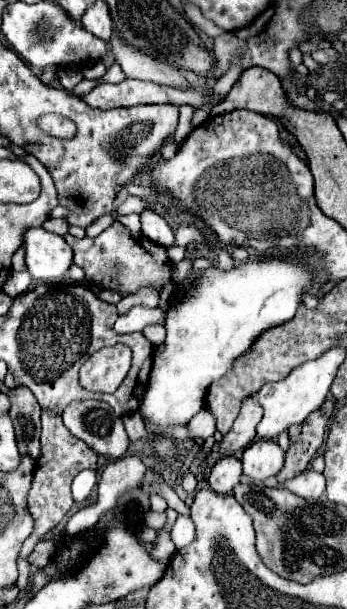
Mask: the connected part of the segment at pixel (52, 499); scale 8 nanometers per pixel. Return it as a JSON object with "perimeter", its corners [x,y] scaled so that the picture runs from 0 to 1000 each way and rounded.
{"perimeter":[[[121,672],[121,750],[115,750],[115,760],[104,760],[104,773],[98,773],[98,787],[92,787],[92,800],[81,806],[81,839],[98,852],[98,872],[92,878],[69,888],[69,898],[63,898],[52,920],[52,951],[46,962],[58,969],[75,969],[86,949],[86,926],[75,918],[110,888],[127,885],[127,878],[138,872],[150,872],[167,856],[190,846],[190,839],[207,833],[213,819],[207,819],[207,810],[202,810],[202,796],[213,790],[213,783],[236,773],[236,770],[277,770],[277,757],[282,757],[282,747],[248,731],[248,727],[231,727],[231,721],[207,718],[202,708],[184,701],[179,695],[179,685],[156,675],[138,675],[138,672]]]}

